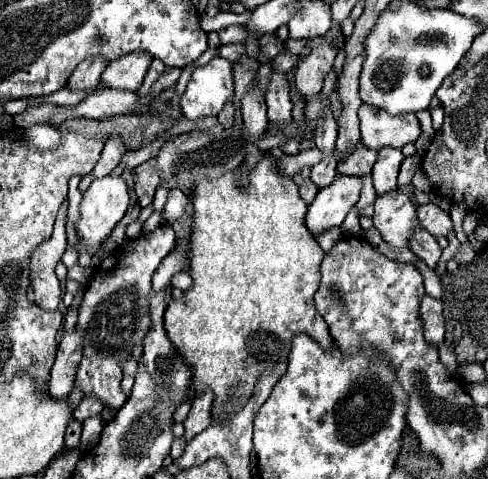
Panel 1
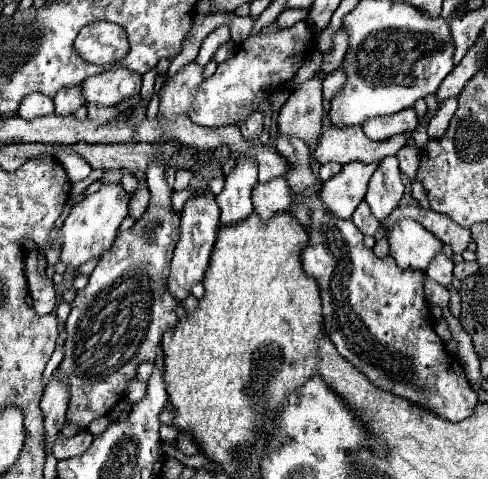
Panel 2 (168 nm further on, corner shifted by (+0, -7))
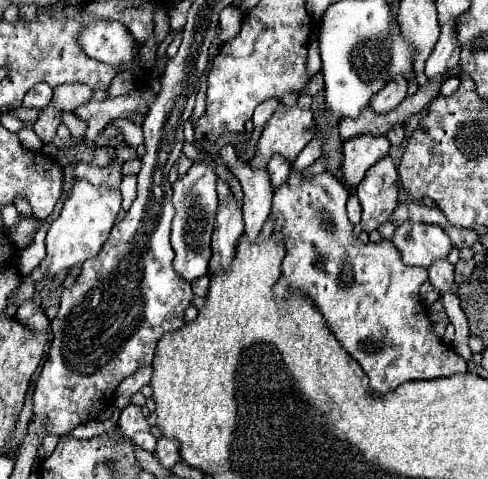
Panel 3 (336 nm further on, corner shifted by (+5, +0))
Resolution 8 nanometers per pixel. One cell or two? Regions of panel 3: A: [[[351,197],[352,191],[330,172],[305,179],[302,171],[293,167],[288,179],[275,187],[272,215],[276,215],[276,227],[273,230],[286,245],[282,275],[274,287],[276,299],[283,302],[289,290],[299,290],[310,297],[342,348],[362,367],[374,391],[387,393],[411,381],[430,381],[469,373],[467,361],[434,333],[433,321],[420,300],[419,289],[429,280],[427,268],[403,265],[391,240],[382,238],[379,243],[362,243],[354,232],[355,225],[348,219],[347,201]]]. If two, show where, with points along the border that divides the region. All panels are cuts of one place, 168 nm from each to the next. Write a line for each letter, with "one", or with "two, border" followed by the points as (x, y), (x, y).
A: one

